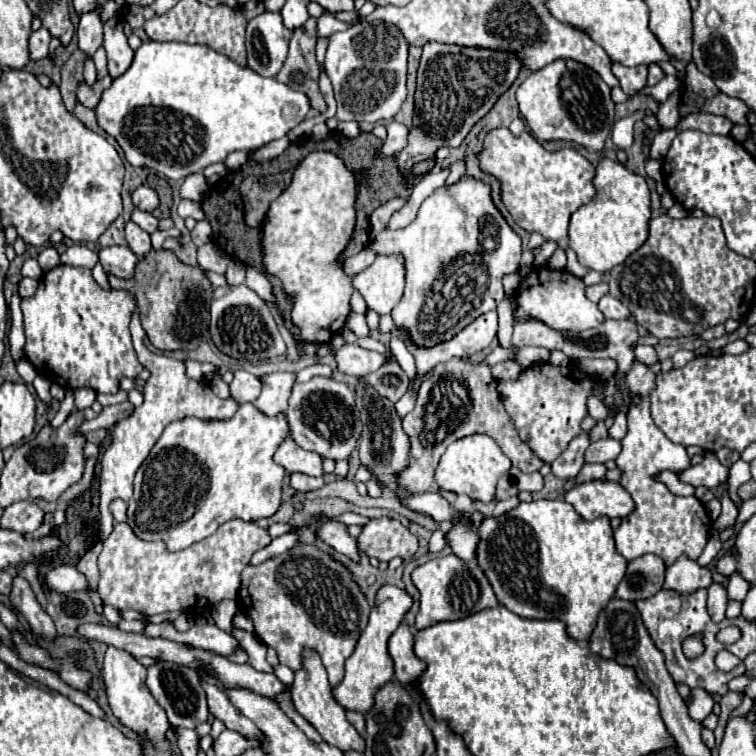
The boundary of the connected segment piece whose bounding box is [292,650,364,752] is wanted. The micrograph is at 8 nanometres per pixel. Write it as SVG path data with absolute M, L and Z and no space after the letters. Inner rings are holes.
M312 650L304 652L304 668L296 672L296 680L292 684L292 702L294 702L296 710L318 730L318 734L322 736L324 742L338 746L342 752L350 752L350 750L364 752L364 738L346 720L346 710L334 700L326 670L324 670L318 654Z

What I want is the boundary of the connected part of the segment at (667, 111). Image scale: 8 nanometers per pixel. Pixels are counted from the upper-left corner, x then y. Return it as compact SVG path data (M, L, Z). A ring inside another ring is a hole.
M672 94L656 112L656 118L658 118L658 126L660 130L670 130L676 126L676 122L680 120L678 116L678 104L680 104L680 96L678 94Z

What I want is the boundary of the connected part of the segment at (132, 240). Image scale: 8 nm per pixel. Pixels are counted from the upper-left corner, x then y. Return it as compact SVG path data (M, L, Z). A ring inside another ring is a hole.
M128 222L126 224L126 240L128 240L128 246L132 252L136 252L140 258L144 258L150 250L152 250L152 244L150 244L150 234L144 232L138 224L134 222Z

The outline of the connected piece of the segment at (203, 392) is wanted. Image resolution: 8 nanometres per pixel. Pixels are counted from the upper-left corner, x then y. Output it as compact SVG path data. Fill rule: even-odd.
M134 310L130 320L130 332L134 340L134 350L138 354L138 360L144 368L150 370L150 378L144 386L144 404L134 410L132 416L120 420L112 430L112 444L102 454L102 470L100 470L100 518L102 518L102 540L108 538L110 530L114 528L114 518L110 512L110 502L120 498L124 502L130 500L132 494L132 480L144 458L150 454L152 446L158 442L164 428L174 422L182 420L186 416L196 416L204 420L228 420L238 410L238 404L232 398L218 398L206 382L190 380L184 374L184 362L174 358L162 358L160 354L152 354L144 346L144 336L140 334L140 318L138 310Z

